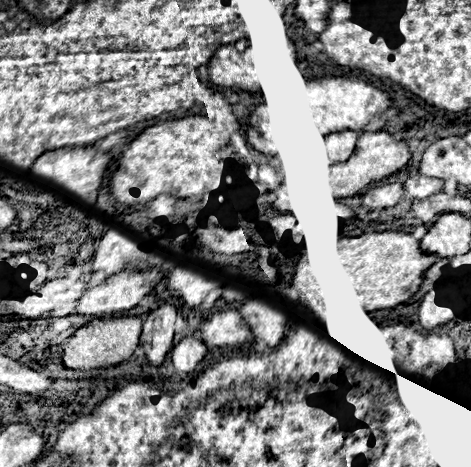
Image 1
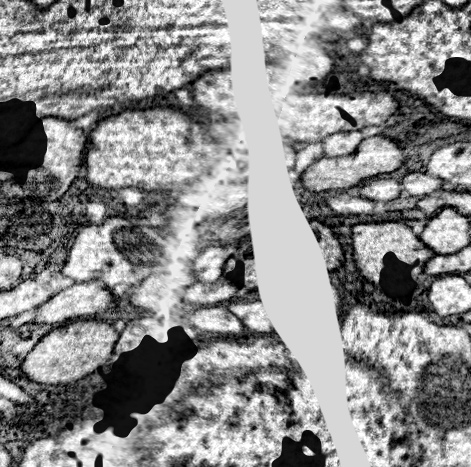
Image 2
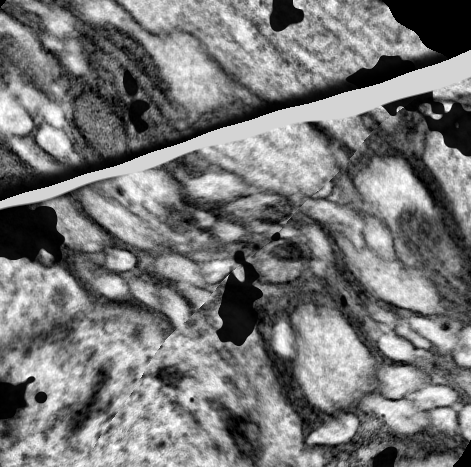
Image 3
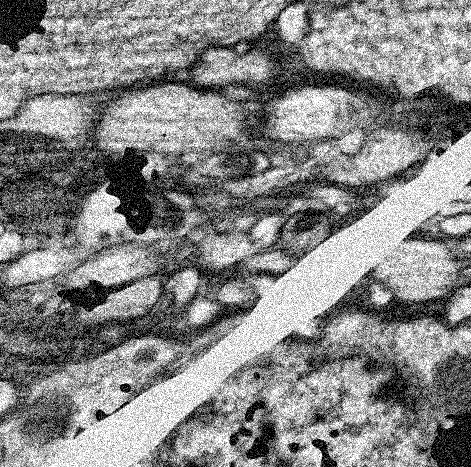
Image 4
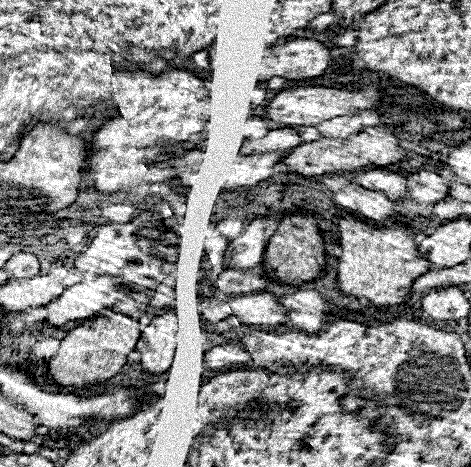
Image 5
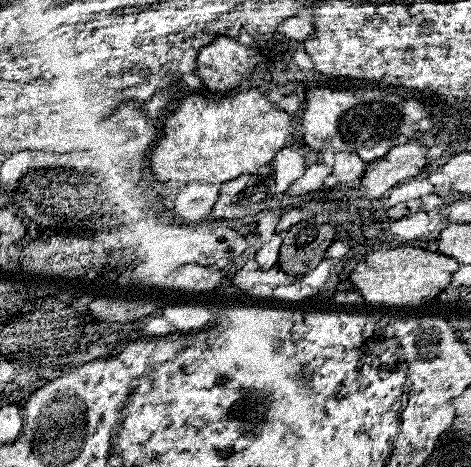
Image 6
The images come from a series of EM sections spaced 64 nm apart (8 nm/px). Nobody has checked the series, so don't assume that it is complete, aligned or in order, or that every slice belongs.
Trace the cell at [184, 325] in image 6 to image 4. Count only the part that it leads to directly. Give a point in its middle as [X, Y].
[202, 312]

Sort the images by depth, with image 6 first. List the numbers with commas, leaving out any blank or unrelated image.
6, 3, 4, 1, 2, 5

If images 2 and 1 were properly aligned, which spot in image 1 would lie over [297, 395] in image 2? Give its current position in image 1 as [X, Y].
[282, 431]

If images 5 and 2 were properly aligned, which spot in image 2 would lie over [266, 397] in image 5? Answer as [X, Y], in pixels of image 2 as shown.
[246, 375]

